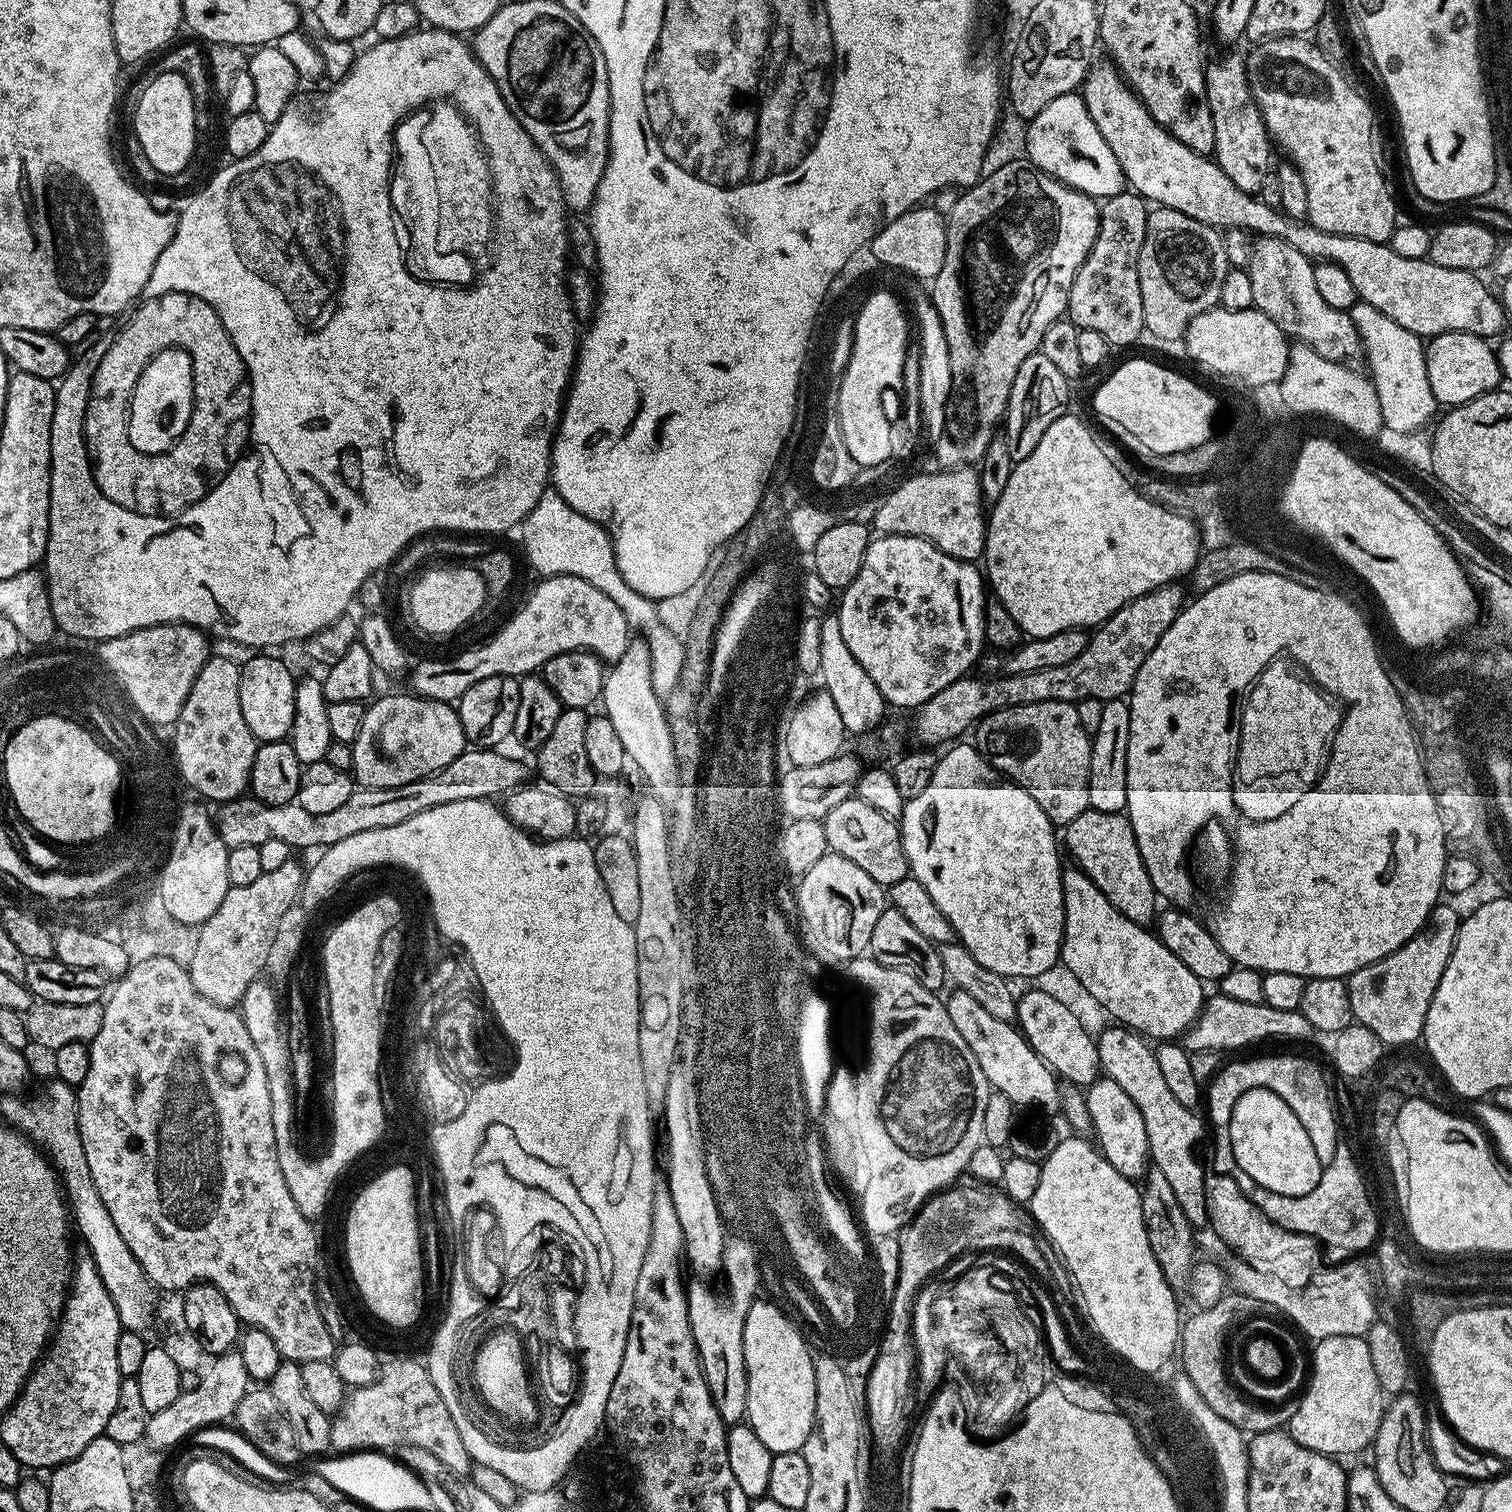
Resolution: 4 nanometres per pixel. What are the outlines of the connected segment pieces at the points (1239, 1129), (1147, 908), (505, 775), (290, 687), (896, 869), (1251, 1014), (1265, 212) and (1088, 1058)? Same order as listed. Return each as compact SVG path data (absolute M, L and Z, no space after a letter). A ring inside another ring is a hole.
M1265 1088L1242 1094L1226 1123L1234 1158L1258 1187L1292 1196L1306 1195L1319 1185L1322 1165L1318 1154L1314 1154L1314 1142L1310 1142L1310 1134L1298 1122L1298 1114L1278 1094Z
M1088 809L1065 825L1062 840L1077 867L1090 878L1098 890L1102 891L1112 906L1135 924L1149 927L1157 917L1158 893L1150 881L1145 863L1138 851L1133 826L1128 817L1121 812L1094 811Z
M472 746L458 754L450 766L442 766L442 770L420 776L414 782L393 788L357 787L350 798L346 798L346 803L330 814L310 814L295 802L267 804L251 794L237 796L235 800L223 801L217 807L220 809L214 812L214 823L222 842L229 849L234 846L260 846L262 842L286 842L286 846L293 850L323 850L334 846L334 842L342 842L342 838L362 834L362 830L398 826L398 822L406 822L406 818L414 818L414 814L422 814L422 810L446 806L446 802L492 800L515 792L527 781L524 779L528 776L528 768L522 761L500 751L504 750Z
M252 654L248 661L240 664L240 685L238 686L238 702L242 702L242 718L246 718L246 726L250 726L250 734L254 734L254 738L258 742L265 744L273 744L276 740L287 741L289 732L292 731L292 723L294 722L294 698L296 697L297 677L292 677L292 672L276 657L276 654Z
M853 794L846 802L834 806L834 810L824 816L822 823L829 849L842 858L848 858L859 869L866 870L874 882L885 890L910 875L899 823L879 810L874 810L874 806L867 802L862 802L859 796Z
M1213 994L1205 999L1200 1015L1184 1033L1182 1043L1189 1052L1214 1050L1227 1054L1231 1048L1244 1048L1247 1044L1256 1044L1259 1040L1270 1039L1271 1036L1281 1036L1284 1040L1300 1040L1303 1036L1312 1035L1310 1022L1306 1022L1306 1018L1298 1010L1274 1010L1269 1004L1234 1002L1234 998Z
M1097 63L1084 77L1082 95L1086 109L1102 138L1113 150L1127 187L1153 205L1178 210L1186 218L1194 218L1217 230L1244 229L1249 234L1282 238L1302 250L1313 262L1331 262L1342 266L1350 282L1354 282L1357 297L1386 314L1398 326L1421 338L1431 338L1443 332L1469 332L1492 338L1504 324L1503 303L1483 284L1477 273L1450 270L1427 258L1401 258L1388 244L1370 242L1342 234L1330 234L1314 225L1284 215L1279 207L1260 200L1259 195L1243 192L1222 174L1215 159L1186 147L1146 110L1143 100L1124 83L1123 76L1111 63Z
M1036 988L1021 995L1016 1002L1015 1023L1021 1035L1028 1040L1033 1050L1048 1064L1061 1081L1069 1080L1069 1085L1087 1086L1101 1079L1100 1045L1095 1035L1084 1029L1084 1024L1072 1013L1068 1004L1063 1004L1056 996Z

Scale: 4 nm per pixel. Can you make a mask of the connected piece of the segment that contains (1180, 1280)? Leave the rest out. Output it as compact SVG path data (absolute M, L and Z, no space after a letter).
M1155 1166L1149 1167L1142 1177L1140 1188L1140 1201L1142 1202L1142 1222L1146 1226L1146 1238L1150 1242L1150 1250L1154 1250L1158 1266L1166 1278L1166 1282L1172 1287L1172 1291L1180 1294L1192 1283L1192 1273L1198 1263L1196 1252L1196 1240L1192 1223L1186 1218L1170 1181L1166 1174Z

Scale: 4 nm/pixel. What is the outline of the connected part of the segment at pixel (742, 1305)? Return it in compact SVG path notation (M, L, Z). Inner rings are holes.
M732 1238L724 1246L723 1275L728 1275L728 1296L719 1296L707 1288L707 1283L689 1283L686 1291L688 1294L688 1317L692 1323L692 1337L696 1343L696 1352L700 1356L700 1365L706 1378L706 1386L710 1390L710 1398L718 1410L720 1417L724 1419L725 1425L741 1423L748 1414L748 1375L746 1374L746 1358L744 1357L744 1323L748 1317L750 1306L756 1303L758 1293L756 1287L760 1288L762 1281L760 1267L757 1264L756 1249L751 1240L743 1238Z

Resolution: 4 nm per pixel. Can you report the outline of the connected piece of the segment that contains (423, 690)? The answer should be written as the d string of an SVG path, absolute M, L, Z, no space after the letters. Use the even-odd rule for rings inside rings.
M550 576L539 582L528 601L485 644L468 648L453 660L424 660L416 669L413 667L411 691L426 700L456 702L482 678L524 678L563 652L593 652L605 662L623 658L630 629L625 609L621 605L619 608L613 597L577 576Z

